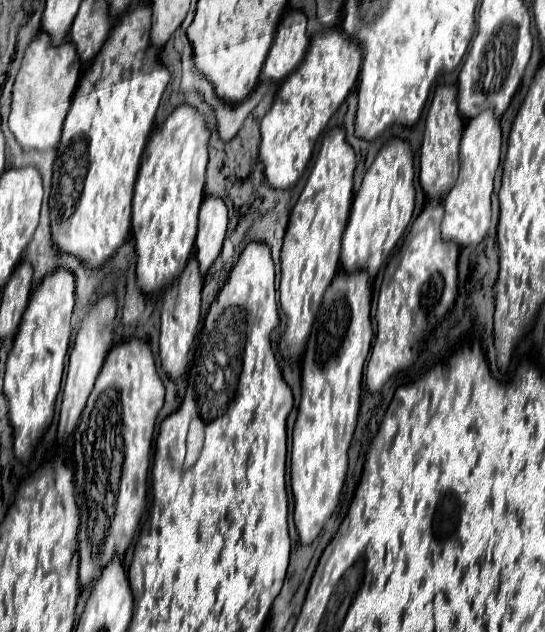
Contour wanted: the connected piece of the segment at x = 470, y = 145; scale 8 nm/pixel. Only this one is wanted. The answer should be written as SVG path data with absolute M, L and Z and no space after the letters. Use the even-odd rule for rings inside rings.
M491 107L481 111L475 119L471 119L463 131L461 147L459 147L459 177L445 197L445 215L441 221L441 235L447 241L457 243L459 247L477 247L491 221L491 193L493 193L493 177L499 167L501 157L501 127L495 119Z

